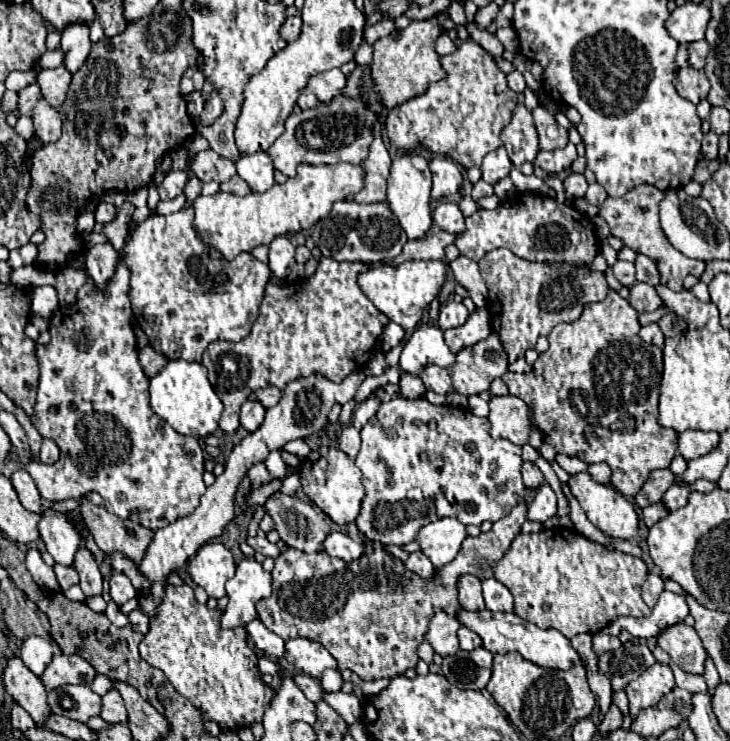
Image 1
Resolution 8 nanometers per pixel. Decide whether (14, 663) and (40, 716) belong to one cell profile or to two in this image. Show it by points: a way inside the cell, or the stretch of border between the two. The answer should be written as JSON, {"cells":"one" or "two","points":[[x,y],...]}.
{"cells":"one","points":[[26,689]]}

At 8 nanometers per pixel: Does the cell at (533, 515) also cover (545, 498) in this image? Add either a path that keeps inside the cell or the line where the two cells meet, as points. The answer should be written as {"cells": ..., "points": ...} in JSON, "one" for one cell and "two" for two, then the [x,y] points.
{"cells":"one","points":[[536,507]]}

